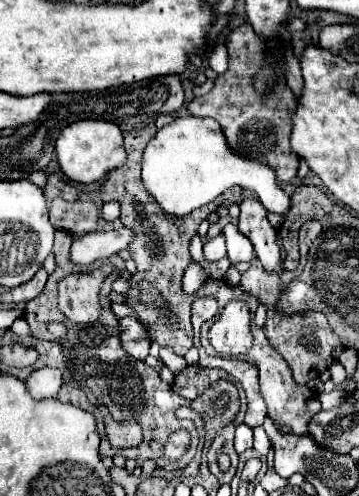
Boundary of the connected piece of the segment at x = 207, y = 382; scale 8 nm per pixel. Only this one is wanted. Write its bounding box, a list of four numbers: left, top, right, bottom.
[173,365,233,401]

